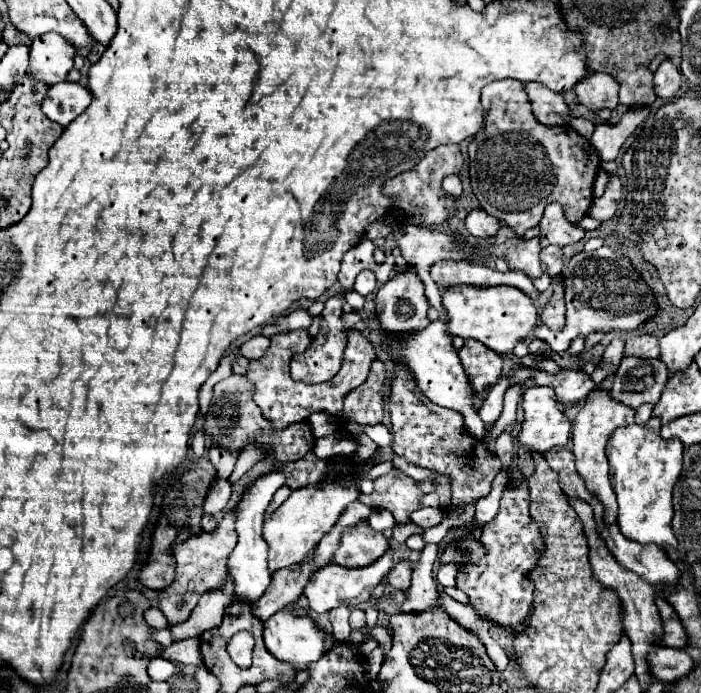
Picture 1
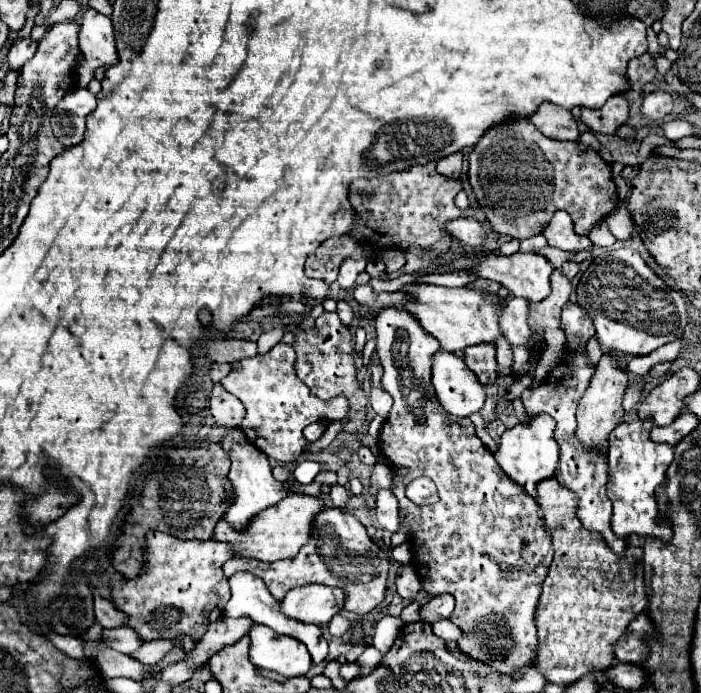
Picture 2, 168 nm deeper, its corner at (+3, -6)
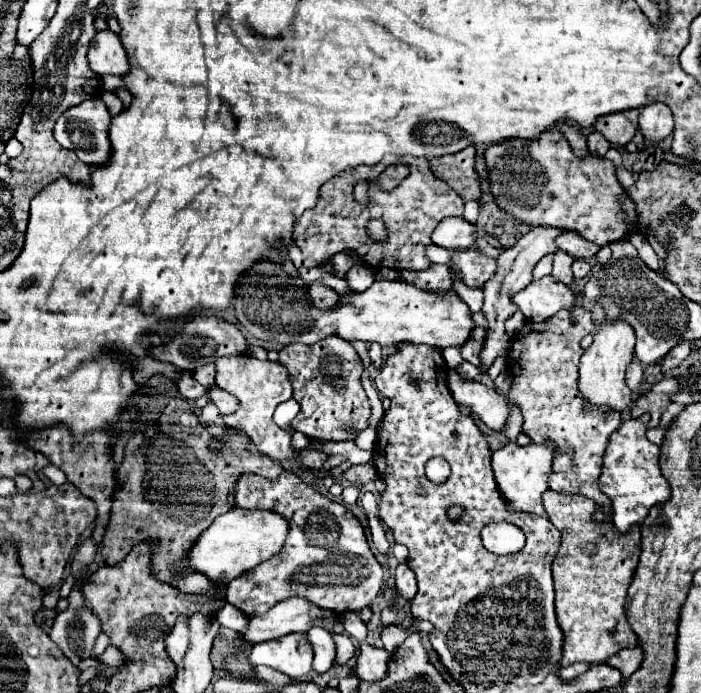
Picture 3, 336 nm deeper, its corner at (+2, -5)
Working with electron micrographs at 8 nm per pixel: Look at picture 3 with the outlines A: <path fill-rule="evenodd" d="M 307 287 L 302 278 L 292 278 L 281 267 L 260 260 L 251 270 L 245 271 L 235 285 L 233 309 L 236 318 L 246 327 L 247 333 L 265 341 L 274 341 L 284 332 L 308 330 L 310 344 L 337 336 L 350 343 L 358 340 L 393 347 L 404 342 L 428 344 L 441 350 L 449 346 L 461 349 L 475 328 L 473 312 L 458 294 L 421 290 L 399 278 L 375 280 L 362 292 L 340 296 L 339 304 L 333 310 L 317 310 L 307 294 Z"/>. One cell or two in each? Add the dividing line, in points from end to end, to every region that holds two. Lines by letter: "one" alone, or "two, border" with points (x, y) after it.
A: one

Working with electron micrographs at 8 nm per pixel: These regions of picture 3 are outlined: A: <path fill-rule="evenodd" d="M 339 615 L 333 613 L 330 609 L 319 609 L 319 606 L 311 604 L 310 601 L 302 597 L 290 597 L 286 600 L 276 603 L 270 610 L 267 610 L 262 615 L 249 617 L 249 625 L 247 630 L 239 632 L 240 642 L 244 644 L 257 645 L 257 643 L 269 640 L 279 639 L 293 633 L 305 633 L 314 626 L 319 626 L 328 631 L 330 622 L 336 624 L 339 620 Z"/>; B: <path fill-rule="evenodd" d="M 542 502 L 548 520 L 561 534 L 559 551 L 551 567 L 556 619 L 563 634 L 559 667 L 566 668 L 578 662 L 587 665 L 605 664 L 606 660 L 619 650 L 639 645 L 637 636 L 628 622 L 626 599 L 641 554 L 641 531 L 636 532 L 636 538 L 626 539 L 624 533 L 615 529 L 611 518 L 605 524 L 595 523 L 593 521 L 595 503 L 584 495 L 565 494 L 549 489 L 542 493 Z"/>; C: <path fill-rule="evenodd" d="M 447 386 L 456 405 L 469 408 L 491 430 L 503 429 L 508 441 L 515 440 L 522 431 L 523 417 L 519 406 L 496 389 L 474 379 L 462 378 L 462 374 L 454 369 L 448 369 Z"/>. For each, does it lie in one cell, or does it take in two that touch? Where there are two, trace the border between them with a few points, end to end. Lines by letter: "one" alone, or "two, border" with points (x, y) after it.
A: one
B: one
C: two, border (507, 399), (507, 415), (503, 429)

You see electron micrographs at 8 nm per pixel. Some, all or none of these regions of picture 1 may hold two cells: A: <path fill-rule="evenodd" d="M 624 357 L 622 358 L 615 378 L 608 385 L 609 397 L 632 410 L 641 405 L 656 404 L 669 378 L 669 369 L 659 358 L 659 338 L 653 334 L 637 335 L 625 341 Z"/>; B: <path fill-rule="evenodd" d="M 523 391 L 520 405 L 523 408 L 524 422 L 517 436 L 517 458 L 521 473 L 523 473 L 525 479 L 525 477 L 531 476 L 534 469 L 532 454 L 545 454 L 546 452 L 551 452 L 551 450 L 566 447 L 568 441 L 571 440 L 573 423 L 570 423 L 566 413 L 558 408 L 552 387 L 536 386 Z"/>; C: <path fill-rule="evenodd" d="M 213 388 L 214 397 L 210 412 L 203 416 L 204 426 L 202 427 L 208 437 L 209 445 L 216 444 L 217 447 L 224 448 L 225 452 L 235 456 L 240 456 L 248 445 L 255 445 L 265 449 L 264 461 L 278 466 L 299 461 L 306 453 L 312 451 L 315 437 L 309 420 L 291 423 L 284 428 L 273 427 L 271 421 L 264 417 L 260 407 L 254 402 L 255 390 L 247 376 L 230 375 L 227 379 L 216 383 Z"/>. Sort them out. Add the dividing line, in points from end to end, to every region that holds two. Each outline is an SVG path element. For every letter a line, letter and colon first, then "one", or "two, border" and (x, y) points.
A: two, border (624, 357), (632, 355), (639, 358), (658, 358)
B: one
C: one

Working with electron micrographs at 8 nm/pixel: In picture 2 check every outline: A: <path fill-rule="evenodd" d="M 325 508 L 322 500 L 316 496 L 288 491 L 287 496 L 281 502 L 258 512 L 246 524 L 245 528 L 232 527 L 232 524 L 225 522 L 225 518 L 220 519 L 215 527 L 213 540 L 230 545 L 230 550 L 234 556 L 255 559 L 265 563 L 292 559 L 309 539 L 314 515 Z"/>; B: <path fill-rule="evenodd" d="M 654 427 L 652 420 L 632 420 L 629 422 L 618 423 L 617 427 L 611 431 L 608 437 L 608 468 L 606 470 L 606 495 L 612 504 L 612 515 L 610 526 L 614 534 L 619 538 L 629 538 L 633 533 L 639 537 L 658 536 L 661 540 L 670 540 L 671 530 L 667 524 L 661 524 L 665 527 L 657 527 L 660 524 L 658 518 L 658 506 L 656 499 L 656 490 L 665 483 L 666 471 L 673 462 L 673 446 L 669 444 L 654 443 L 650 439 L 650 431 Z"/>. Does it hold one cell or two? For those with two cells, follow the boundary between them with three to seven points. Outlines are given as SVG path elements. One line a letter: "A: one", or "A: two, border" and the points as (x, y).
A: one
B: one

